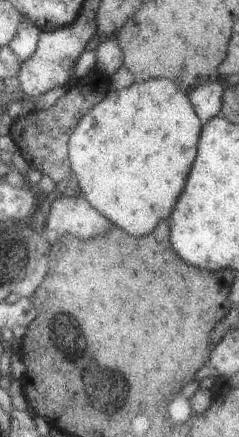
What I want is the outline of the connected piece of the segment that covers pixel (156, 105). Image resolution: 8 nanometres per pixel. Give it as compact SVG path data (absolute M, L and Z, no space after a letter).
M164 77L151 78L143 80L142 82L134 81L131 86L127 88L121 88L121 90L109 90L103 100L99 100L95 106L89 108L77 122L77 126L73 128L73 132L67 140L67 158L69 160L69 166L75 174L80 192L84 200L94 210L97 210L104 218L109 220L109 223L113 222L115 226L119 226L121 230L125 230L127 234L131 236L146 236L155 228L155 224L159 223L159 220L163 218L168 219L171 210L173 210L173 204L177 202L179 198L179 192L183 190L185 186L185 178L187 178L187 172L195 160L197 140L199 140L199 134L201 133L202 123L199 121L197 114L195 114L191 104L188 103L187 93L182 92L171 80Z

